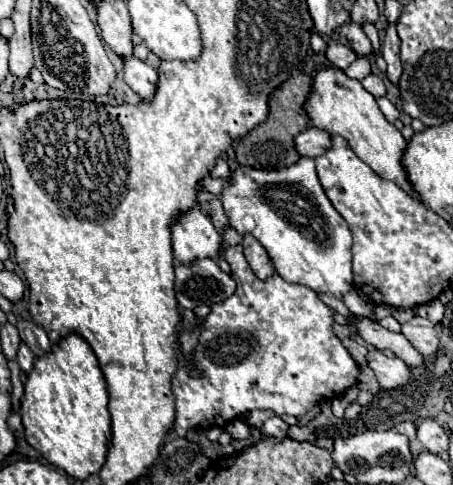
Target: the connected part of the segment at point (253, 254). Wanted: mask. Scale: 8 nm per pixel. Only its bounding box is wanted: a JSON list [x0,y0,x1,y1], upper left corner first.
[242,235,272,279]

